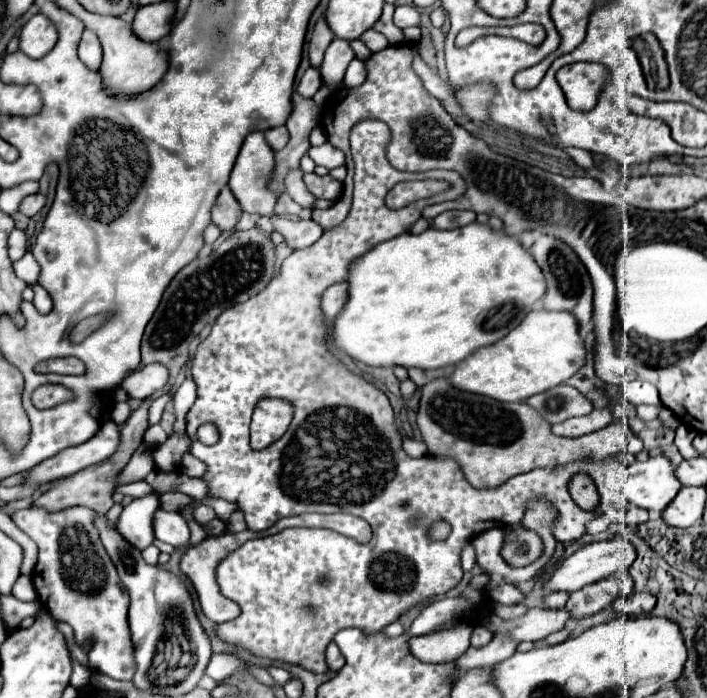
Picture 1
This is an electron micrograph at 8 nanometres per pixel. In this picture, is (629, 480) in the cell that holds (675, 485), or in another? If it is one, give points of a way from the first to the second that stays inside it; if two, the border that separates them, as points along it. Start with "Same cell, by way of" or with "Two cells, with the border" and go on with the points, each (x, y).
Same cell, by way of (652, 486)

